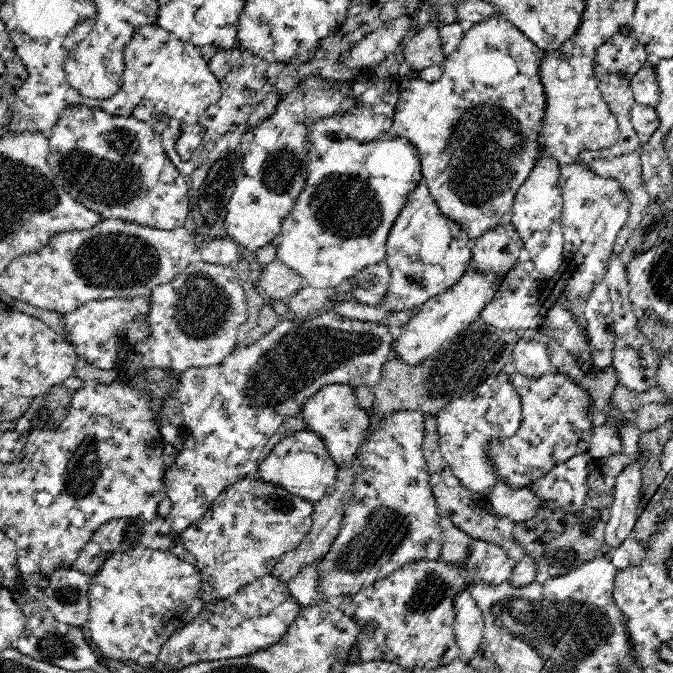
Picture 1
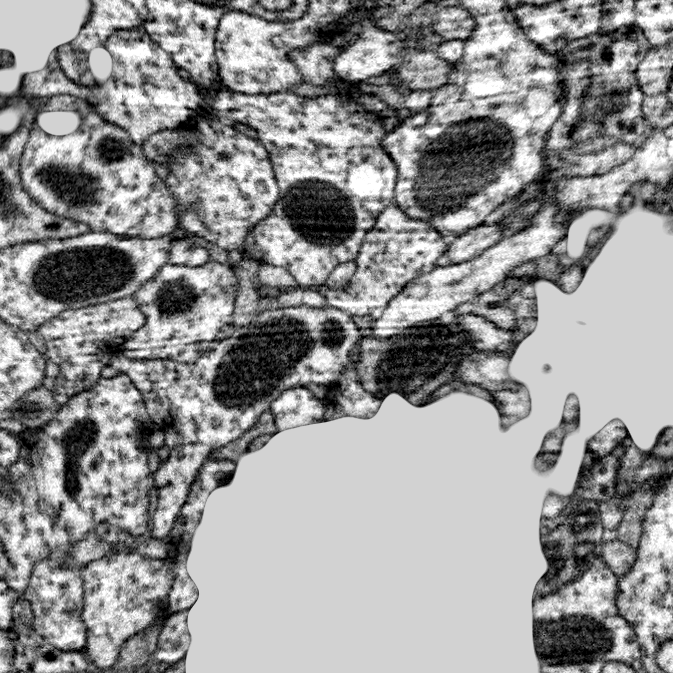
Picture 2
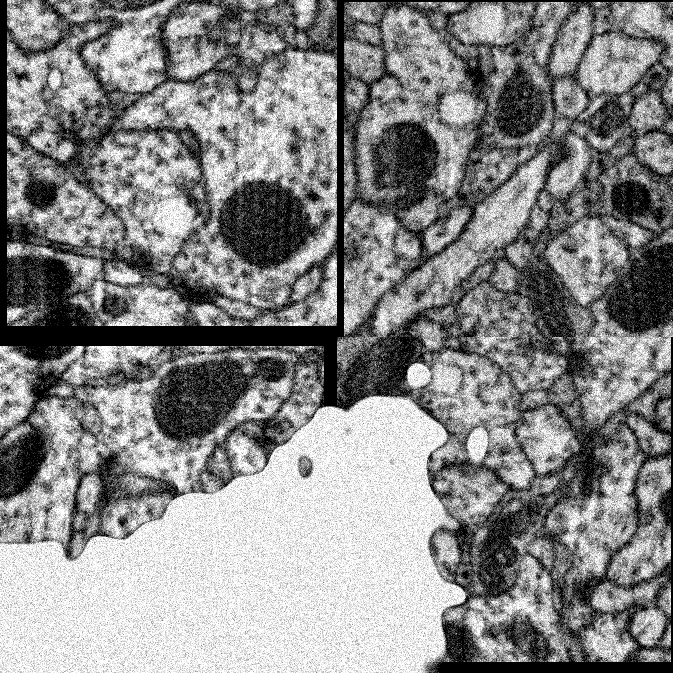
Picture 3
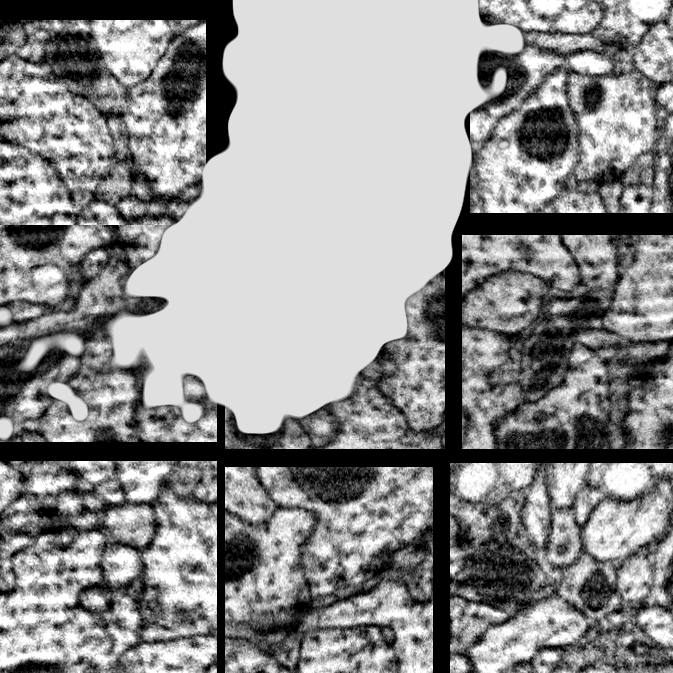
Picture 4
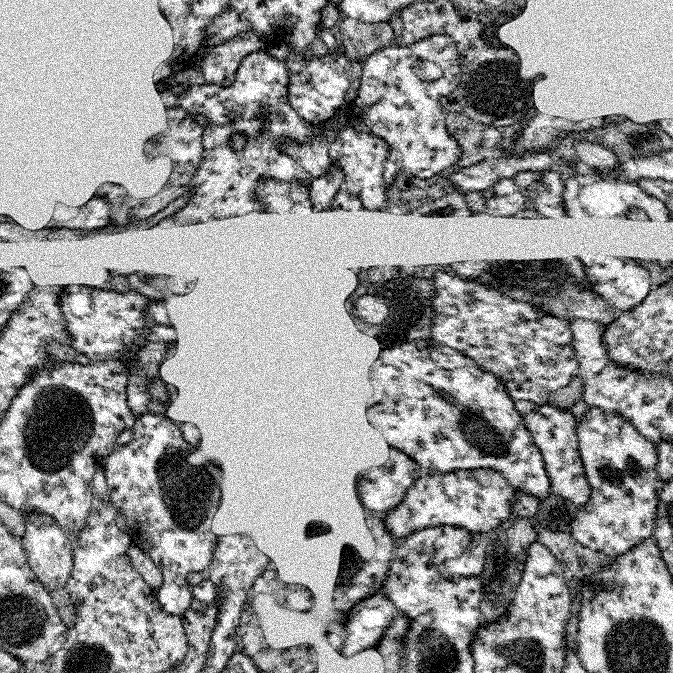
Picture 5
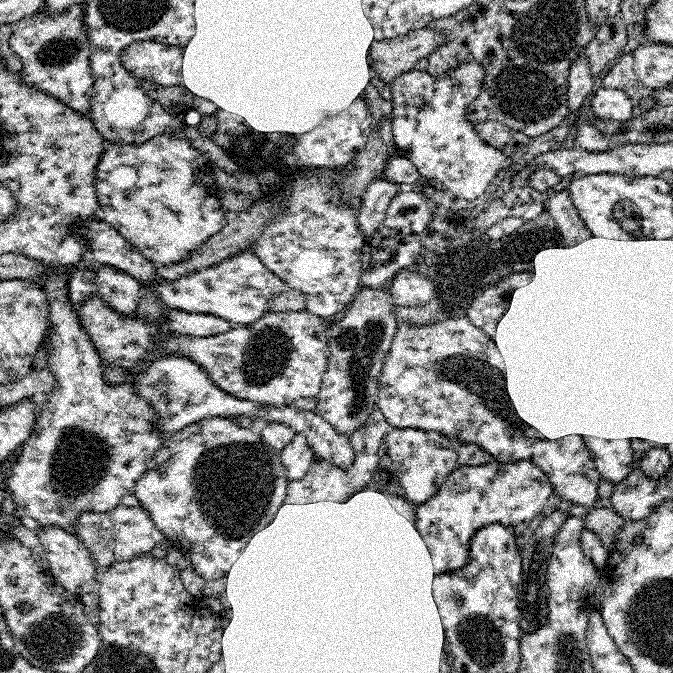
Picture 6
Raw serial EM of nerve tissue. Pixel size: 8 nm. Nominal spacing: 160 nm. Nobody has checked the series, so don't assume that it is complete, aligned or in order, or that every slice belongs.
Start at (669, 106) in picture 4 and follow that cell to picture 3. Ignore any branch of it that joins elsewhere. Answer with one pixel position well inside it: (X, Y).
(212, 321)

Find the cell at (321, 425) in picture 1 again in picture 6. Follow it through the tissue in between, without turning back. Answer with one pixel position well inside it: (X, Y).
(298, 457)

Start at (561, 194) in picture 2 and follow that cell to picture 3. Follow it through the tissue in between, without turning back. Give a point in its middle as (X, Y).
(562, 181)

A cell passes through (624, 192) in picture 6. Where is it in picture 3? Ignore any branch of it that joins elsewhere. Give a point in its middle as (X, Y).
(586, 257)

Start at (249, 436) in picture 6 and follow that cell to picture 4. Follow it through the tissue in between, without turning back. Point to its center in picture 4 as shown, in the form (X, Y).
(433, 338)

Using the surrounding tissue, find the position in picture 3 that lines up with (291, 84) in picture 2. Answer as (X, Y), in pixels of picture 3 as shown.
(231, 54)

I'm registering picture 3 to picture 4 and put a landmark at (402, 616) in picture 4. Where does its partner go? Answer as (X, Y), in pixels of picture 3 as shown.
(217, 121)

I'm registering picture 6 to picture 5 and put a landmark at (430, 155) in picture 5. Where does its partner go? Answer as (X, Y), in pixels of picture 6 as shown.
(469, 167)

